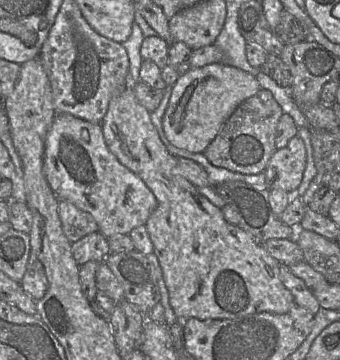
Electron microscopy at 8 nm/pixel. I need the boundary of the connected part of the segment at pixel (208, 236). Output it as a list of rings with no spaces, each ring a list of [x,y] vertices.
[[[133,85],[111,99],[101,127],[109,150],[144,181],[157,200],[157,207],[145,227],[162,269],[170,305],[179,320],[242,319],[261,312],[285,314],[296,305],[294,296],[280,280],[281,263],[251,235],[239,226],[228,223],[221,209],[178,173],[176,158],[180,157],[170,154],[161,141],[152,123],[151,113],[137,101]]]

